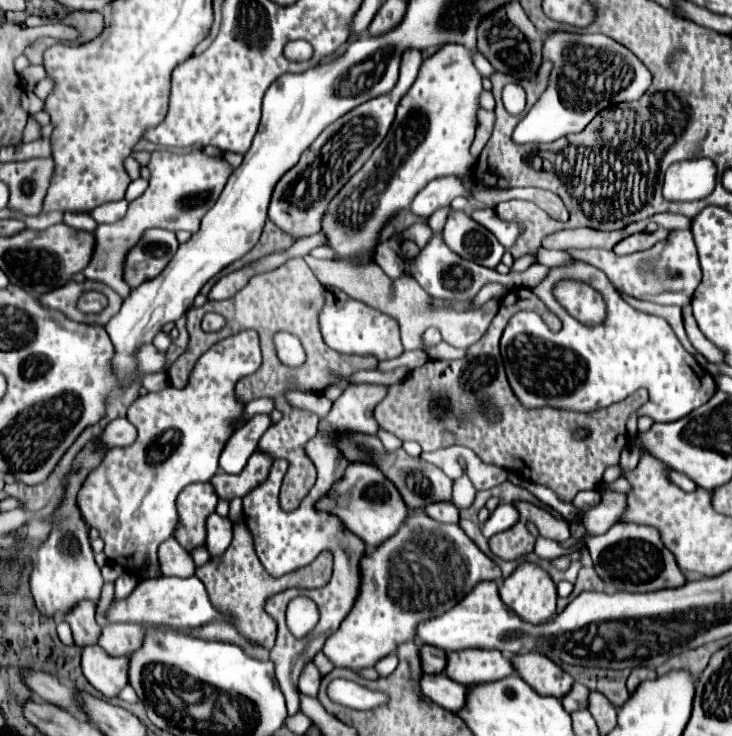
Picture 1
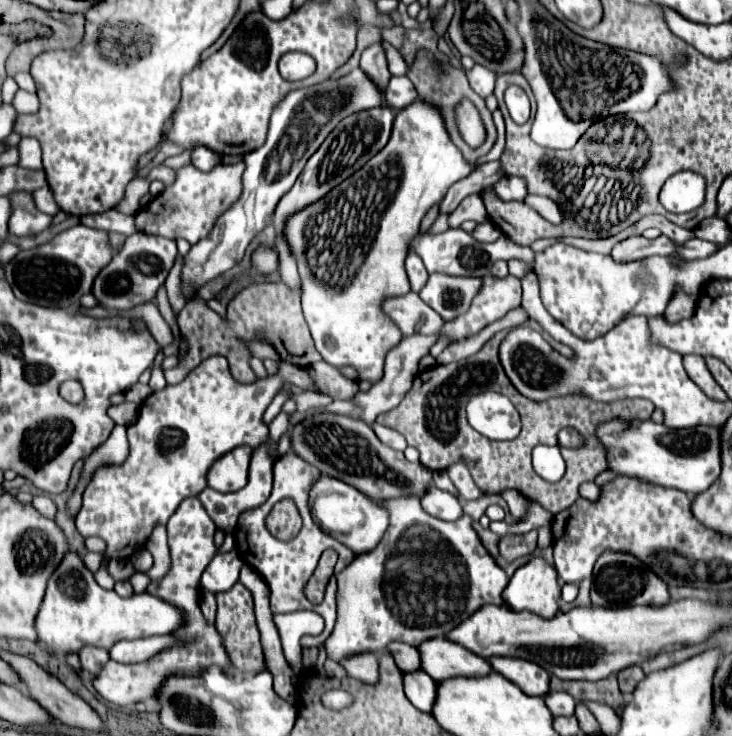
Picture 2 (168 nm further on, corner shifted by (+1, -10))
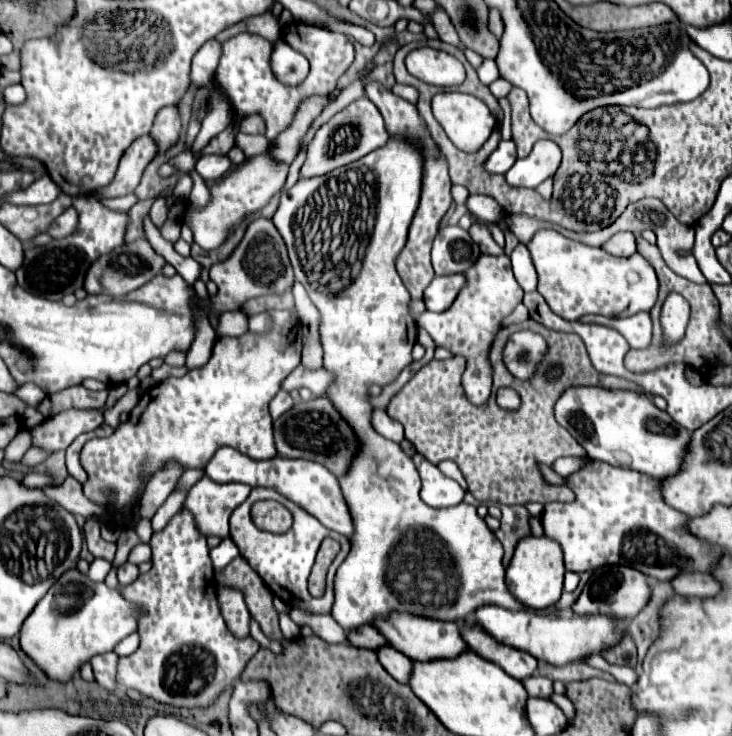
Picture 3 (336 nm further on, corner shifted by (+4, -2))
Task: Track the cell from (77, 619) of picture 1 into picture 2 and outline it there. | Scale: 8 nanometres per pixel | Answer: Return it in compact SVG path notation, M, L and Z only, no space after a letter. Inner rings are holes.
M81 648L79 650L79 660L81 660L81 668L95 674L101 670L101 666L109 660L109 652L103 648Z

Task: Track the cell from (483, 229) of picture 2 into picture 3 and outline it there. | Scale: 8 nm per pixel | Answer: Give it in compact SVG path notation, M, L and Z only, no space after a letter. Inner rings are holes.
M472 224L472 228L470 228L470 236L472 236L472 240L480 246L482 254L492 254L492 256L500 256L500 254L504 254L502 248L494 242L494 238L490 236L490 232L488 232L484 226L480 226L480 224Z

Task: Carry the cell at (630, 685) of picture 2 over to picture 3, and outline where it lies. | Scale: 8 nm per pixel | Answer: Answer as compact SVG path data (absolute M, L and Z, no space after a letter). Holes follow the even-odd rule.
M624 636L616 648L610 648L608 652L602 652L604 660L610 664L622 664L622 666L636 666L636 646L630 636Z

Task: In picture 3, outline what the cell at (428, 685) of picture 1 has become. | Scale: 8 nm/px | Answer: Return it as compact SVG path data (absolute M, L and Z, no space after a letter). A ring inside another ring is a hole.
M392 646L380 648L380 650L376 650L376 654L378 654L378 660L384 666L384 670L388 670L398 682L402 682L402 684L408 682L412 660L408 660L402 652L394 650Z

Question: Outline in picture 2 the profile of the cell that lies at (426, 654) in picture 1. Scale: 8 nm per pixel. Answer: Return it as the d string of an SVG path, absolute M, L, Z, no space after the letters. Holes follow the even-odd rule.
M393 642L389 644L389 652L393 654L397 666L403 668L403 672L421 670L421 656L417 648L411 648L409 644L403 644L403 642Z

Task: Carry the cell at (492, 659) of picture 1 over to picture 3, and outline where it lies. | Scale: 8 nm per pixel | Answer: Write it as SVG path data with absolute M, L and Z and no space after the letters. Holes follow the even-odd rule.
M388 616L388 620L380 620L380 624L372 624L380 628L384 636L388 636L388 644L400 650L410 660L436 660L436 658L454 658L466 650L466 644L460 636L456 622L438 622L438 620L424 620L424 616Z

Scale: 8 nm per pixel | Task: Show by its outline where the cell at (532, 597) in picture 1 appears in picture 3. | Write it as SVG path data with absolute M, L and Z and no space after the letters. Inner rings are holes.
M524 536L518 540L512 562L506 570L506 584L510 592L528 608L548 608L560 600L562 582L564 582L564 556L560 552L560 544L556 540L548 540L546 536Z

